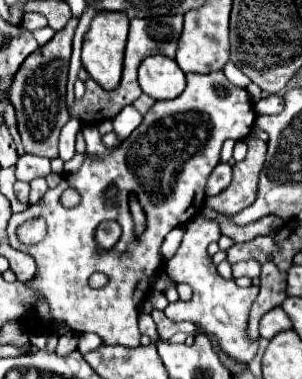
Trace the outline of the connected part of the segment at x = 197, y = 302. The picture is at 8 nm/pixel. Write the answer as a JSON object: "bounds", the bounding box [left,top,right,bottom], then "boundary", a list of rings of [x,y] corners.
{"bounds":[164,215,258,363],"boundary":[[[196,215],[188,225],[186,225],[186,233],[184,239],[176,251],[176,255],[168,261],[168,275],[176,281],[176,283],[188,283],[194,291],[190,301],[176,301],[170,303],[164,313],[168,319],[172,321],[192,321],[192,323],[200,323],[208,333],[212,333],[218,341],[218,345],[222,347],[222,351],[226,351],[230,357],[250,363],[256,357],[258,351],[258,341],[250,341],[246,337],[246,327],[248,327],[248,313],[250,307],[258,295],[258,287],[238,287],[234,281],[222,279],[216,271],[216,265],[212,263],[212,257],[208,255],[208,245],[212,241],[220,239],[220,229],[218,223],[208,221],[200,215]]]}

